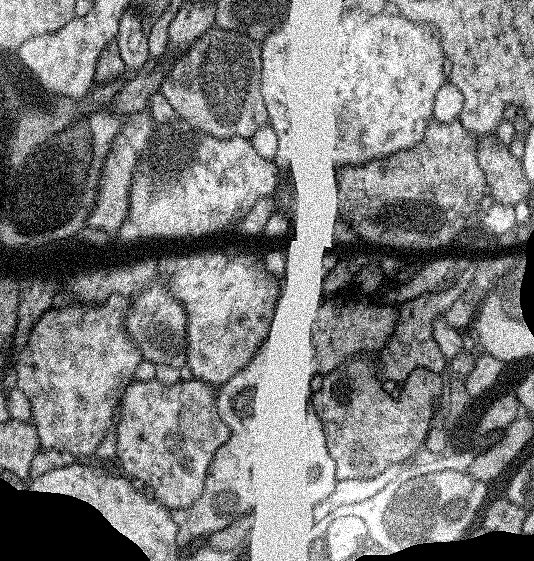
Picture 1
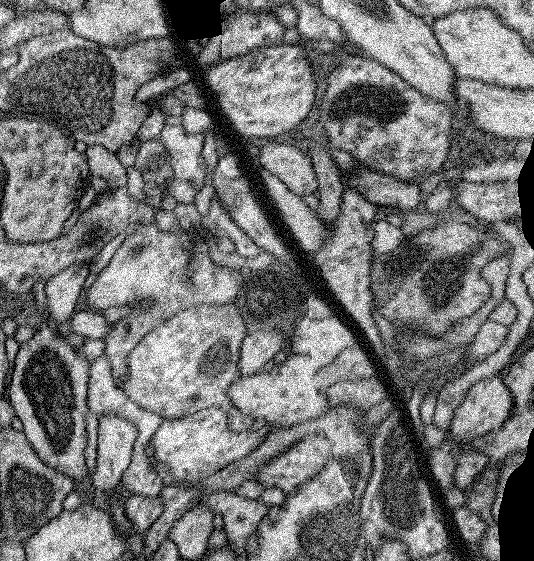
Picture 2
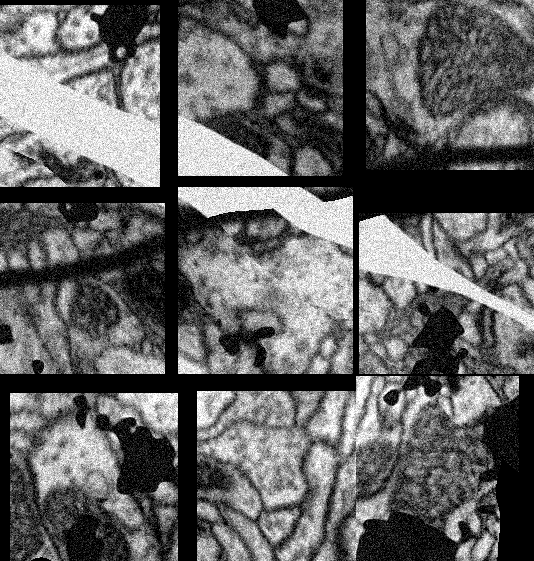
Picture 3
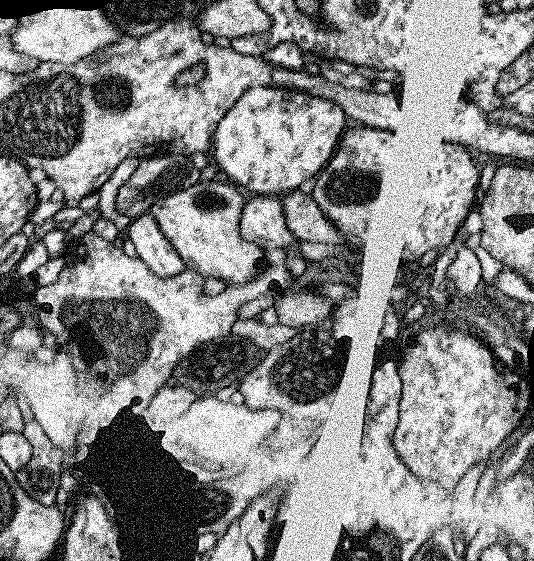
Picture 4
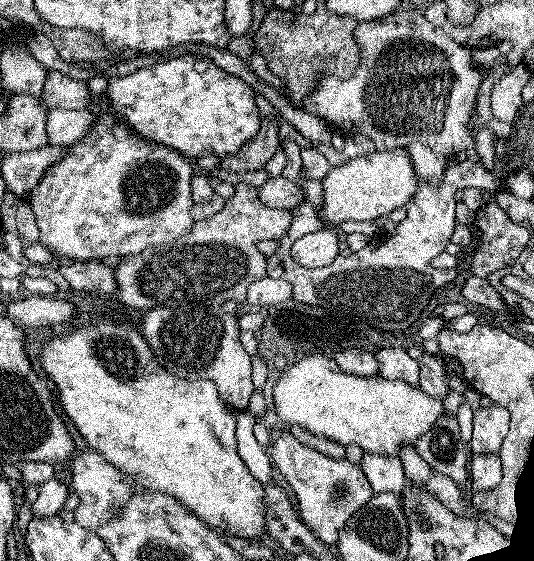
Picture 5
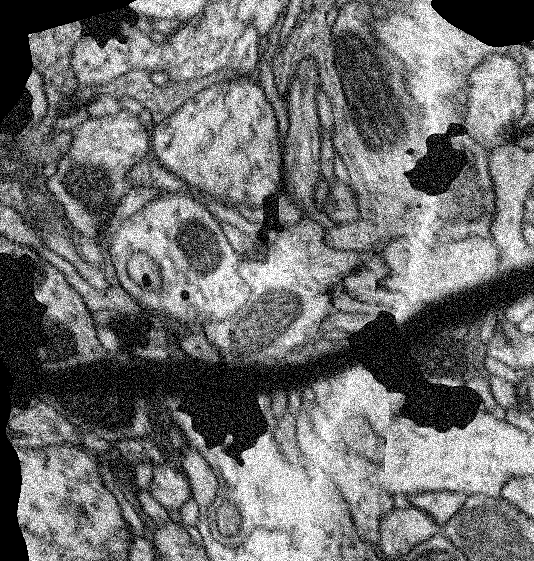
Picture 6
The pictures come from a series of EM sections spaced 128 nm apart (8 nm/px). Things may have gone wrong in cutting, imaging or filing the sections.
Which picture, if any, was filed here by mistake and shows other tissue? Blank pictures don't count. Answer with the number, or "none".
1

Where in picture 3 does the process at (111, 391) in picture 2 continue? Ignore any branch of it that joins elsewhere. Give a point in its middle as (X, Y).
(326, 423)

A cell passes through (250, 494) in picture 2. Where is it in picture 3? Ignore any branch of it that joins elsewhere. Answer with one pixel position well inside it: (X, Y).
(206, 512)

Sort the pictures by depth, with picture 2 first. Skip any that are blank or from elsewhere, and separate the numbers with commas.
2, 3, 4, 5, 6

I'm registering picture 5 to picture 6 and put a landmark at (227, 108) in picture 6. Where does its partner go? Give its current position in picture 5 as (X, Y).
(197, 79)

